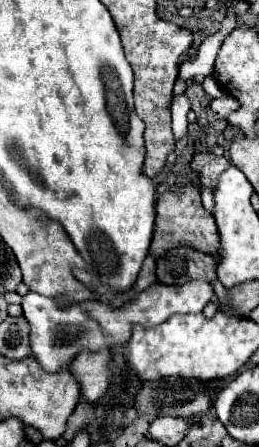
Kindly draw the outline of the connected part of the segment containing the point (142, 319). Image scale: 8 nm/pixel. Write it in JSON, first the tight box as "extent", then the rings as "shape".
{"extent":[21,282,215,372],"shape":[[[155,282],[143,290],[135,302],[121,308],[109,308],[99,300],[85,300],[79,306],[73,304],[69,308],[61,308],[53,298],[41,296],[37,292],[27,292],[23,296],[21,308],[23,316],[31,324],[31,356],[43,366],[45,372],[57,372],[59,368],[67,366],[81,350],[89,348],[95,352],[101,348],[111,348],[113,344],[125,344],[133,324],[149,328],[165,322],[171,314],[195,314],[201,312],[213,298],[215,292],[209,282],[187,282],[183,286],[165,286]]]}

